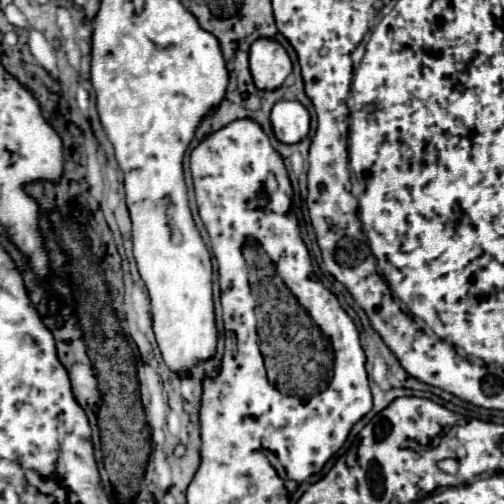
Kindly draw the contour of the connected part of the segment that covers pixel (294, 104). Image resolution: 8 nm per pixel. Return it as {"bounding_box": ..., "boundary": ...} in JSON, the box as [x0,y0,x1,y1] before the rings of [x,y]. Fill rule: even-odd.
{"bounding_box":[271,101,309,143],"boundary":[[[279,101],[271,111],[275,137],[281,143],[299,143],[309,133],[309,111],[299,101]]]}

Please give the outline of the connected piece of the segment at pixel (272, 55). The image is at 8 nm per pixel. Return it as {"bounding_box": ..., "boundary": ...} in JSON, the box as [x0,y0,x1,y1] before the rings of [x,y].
{"bounding_box":[249,37,291,91],"boundary":[[[261,37],[251,45],[249,67],[255,85],[259,89],[273,91],[281,87],[285,77],[291,73],[291,59],[279,41]]]}

